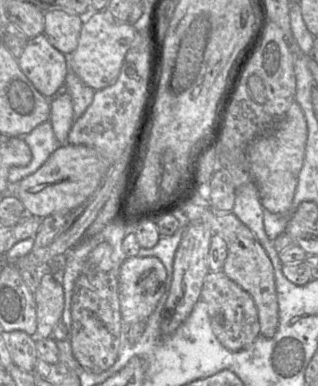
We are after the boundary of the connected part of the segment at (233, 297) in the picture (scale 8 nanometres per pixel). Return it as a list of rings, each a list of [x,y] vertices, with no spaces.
[[[222,270],[209,272],[203,282],[200,300],[207,305],[211,328],[218,341],[228,350],[240,351],[260,336],[257,307],[251,295],[232,281]]]

